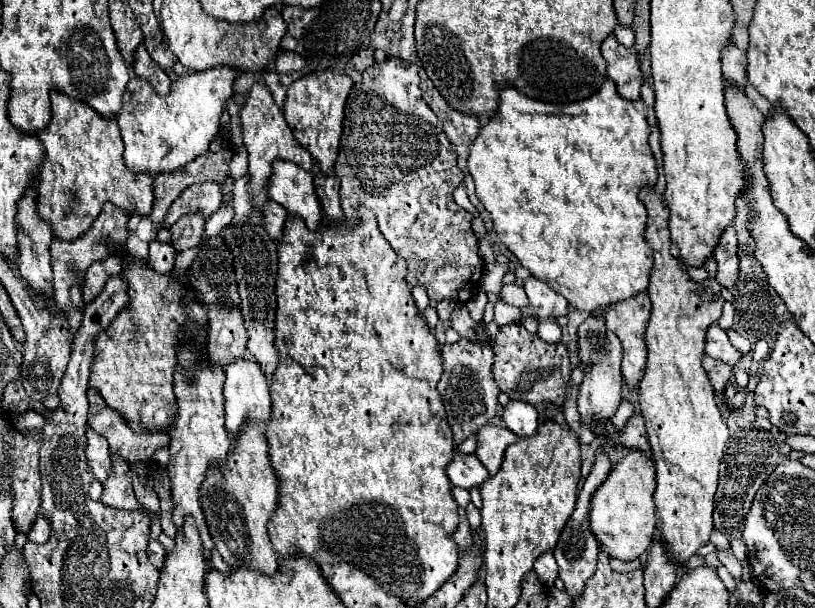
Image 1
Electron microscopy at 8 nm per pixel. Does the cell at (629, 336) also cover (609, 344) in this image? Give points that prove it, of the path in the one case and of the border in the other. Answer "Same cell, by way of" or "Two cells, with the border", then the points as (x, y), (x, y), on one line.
Two cells, with the border (603, 314), (606, 326), (612, 332), (614, 332), (614, 334), (616, 334), (616, 336), (620, 339), (623, 348), (621, 371), (623, 374), (624, 385)

